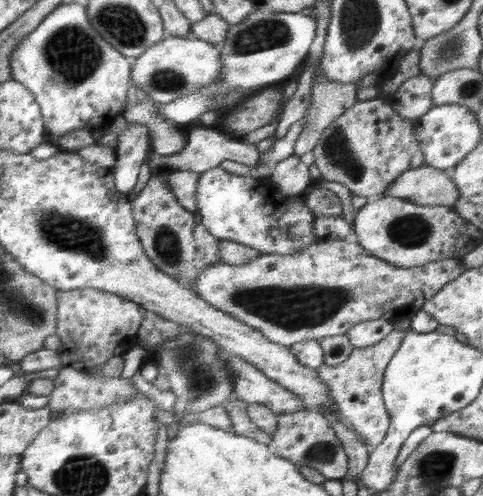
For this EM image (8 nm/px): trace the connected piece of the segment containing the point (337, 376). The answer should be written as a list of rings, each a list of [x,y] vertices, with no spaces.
[[[394,327],[392,332],[384,340],[368,348],[356,348],[348,356],[346,362],[338,366],[328,366],[326,364],[316,369],[322,382],[330,390],[330,398],[338,406],[339,414],[347,420],[353,431],[372,449],[381,445],[388,436],[389,425],[391,424],[390,414],[385,407],[383,394],[381,391],[382,380],[388,362],[403,340],[405,340],[408,329]]]

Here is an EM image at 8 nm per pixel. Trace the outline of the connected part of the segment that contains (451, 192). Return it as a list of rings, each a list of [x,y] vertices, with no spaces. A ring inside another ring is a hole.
[[[428,165],[402,173],[381,196],[388,195],[406,198],[418,205],[450,206],[460,198],[458,186],[452,181],[452,170]]]

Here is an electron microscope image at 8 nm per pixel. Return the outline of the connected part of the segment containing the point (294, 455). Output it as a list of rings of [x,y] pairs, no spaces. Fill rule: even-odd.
[[[306,409],[278,415],[277,418],[280,420],[278,429],[271,436],[271,449],[276,455],[281,455],[298,466],[310,466],[318,470],[326,480],[342,480],[342,476],[348,474],[348,470],[352,468],[352,460],[324,415]]]

